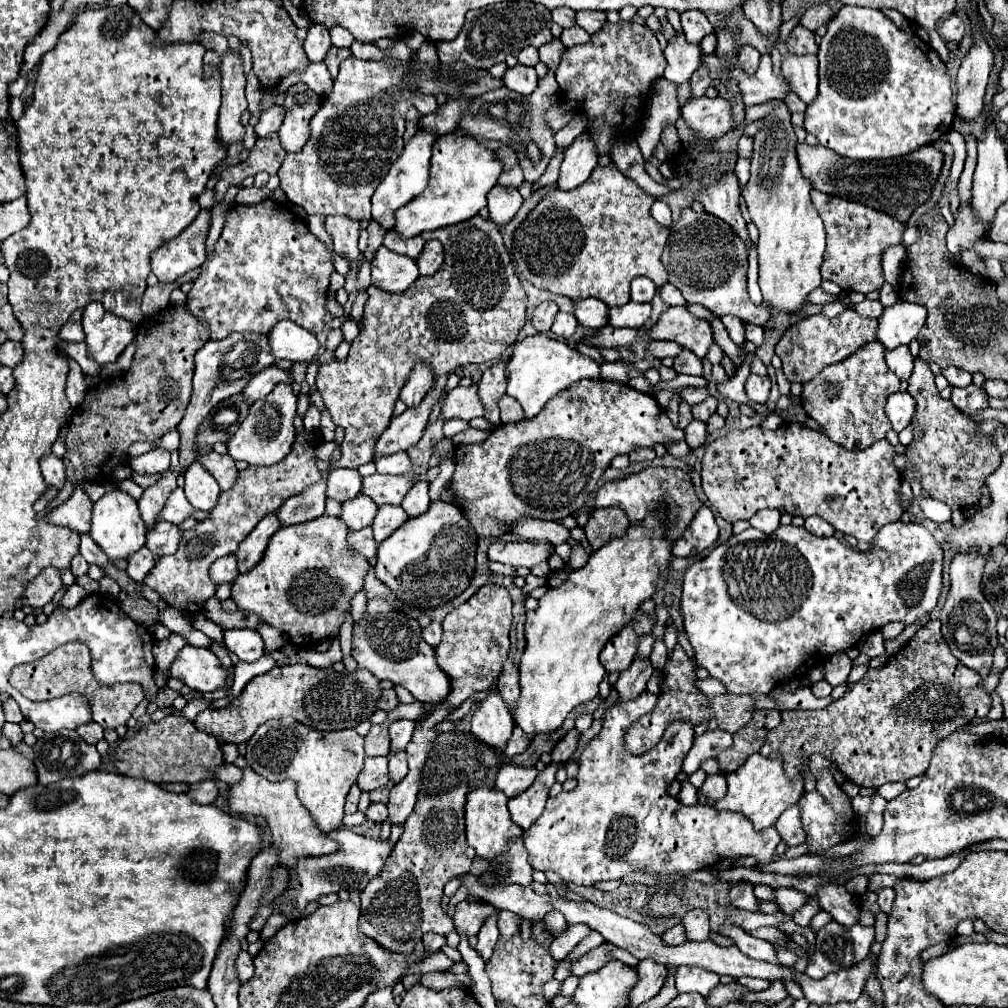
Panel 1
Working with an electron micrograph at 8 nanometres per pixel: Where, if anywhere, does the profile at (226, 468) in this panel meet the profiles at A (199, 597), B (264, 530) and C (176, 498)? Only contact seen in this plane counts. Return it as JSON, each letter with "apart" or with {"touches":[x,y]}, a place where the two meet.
{"A":{"touches":[234,484]},"B":"apart","C":"apart"}

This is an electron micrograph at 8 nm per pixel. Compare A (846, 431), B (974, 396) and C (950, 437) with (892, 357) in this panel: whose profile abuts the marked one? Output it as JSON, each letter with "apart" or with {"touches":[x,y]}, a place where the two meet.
{"A":{"touches":[889,367]},"B":"apart","C":{"touches":[912,369]}}

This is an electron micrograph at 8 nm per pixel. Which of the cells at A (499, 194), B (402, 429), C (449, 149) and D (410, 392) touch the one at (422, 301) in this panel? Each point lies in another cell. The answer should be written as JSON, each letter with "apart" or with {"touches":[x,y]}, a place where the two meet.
{"A":{"touches":[495,221]},"B":{"touches":[379,436]},"C":{"touches":[449,225]},"D":{"touches":[411,372]}}

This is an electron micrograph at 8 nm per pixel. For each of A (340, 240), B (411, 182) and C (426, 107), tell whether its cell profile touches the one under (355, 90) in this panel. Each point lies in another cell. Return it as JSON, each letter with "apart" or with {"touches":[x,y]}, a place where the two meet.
{"A":{"touches":[344,215]},"B":{"touches":[383,178]},"C":{"touches":[412,95]}}

